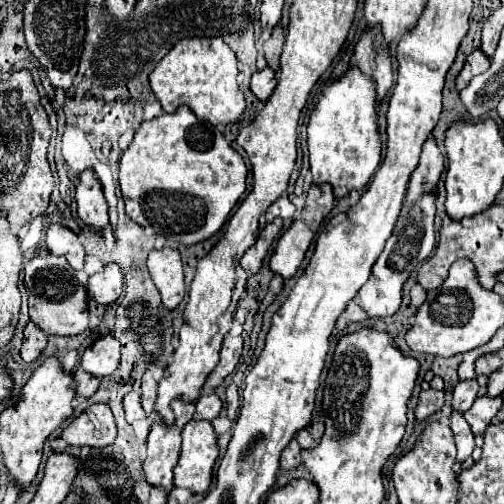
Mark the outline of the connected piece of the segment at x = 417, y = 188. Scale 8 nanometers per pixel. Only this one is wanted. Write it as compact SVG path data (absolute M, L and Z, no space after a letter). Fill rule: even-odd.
M430 136L422 146L420 164L410 178L406 202L414 202L414 198L418 198L418 194L424 194L426 190L434 190L440 180L442 170L444 170L444 158L442 158L434 138Z

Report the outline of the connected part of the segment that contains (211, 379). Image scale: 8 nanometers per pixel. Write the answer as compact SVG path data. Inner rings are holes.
M230 334L224 336L224 344L222 344L222 352L220 352L220 362L218 362L218 366L210 372L210 376L208 376L208 380L206 380L206 386L216 388L216 386L220 386L220 384L224 382L224 378L226 378L228 374L234 372L238 360L240 360L240 354L242 354L242 346L244 346L242 336L238 336L238 338L230 336Z

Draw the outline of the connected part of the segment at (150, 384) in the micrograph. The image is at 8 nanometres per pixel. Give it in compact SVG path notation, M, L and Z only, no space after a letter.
M144 372L144 376L142 376L142 406L144 406L146 414L152 414L152 408L156 402L156 386L158 386L158 382L152 378L152 374Z

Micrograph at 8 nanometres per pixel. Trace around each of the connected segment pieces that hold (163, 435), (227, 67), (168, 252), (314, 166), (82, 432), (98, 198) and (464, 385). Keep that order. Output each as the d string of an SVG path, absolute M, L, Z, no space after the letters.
M174 402L172 406L176 422L174 426L162 426L162 420L154 416L152 430L148 434L148 456L144 460L144 474L150 486L162 486L168 494L174 488L172 482L172 468L178 462L180 444L182 444L182 428L186 422L192 420L194 402L182 404Z
M220 36L184 38L170 48L162 62L158 62L150 74L150 88L160 100L164 112L174 112L178 106L186 104L198 118L216 126L236 122L246 108L244 94L238 88L236 76L236 54L226 42L222 42Z
M168 246L162 250L152 250L148 254L148 270L158 292L162 294L164 306L170 310L176 308L186 294L180 252Z
M350 66L322 90L308 122L308 152L314 182L330 182L336 198L350 194L350 190L362 190L368 184L382 158L374 78Z
M104 402L88 406L80 416L76 416L68 428L64 428L62 438L70 446L108 446L116 438L116 424L112 410Z
M92 170L80 174L80 182L76 186L76 202L78 202L78 216L90 228L102 230L108 224L108 204L102 194L102 184Z
M460 380L456 386L454 386L454 400L452 400L452 408L454 410L460 410L460 412L466 412L472 402L476 400L476 394L478 394L479 384L477 380Z

